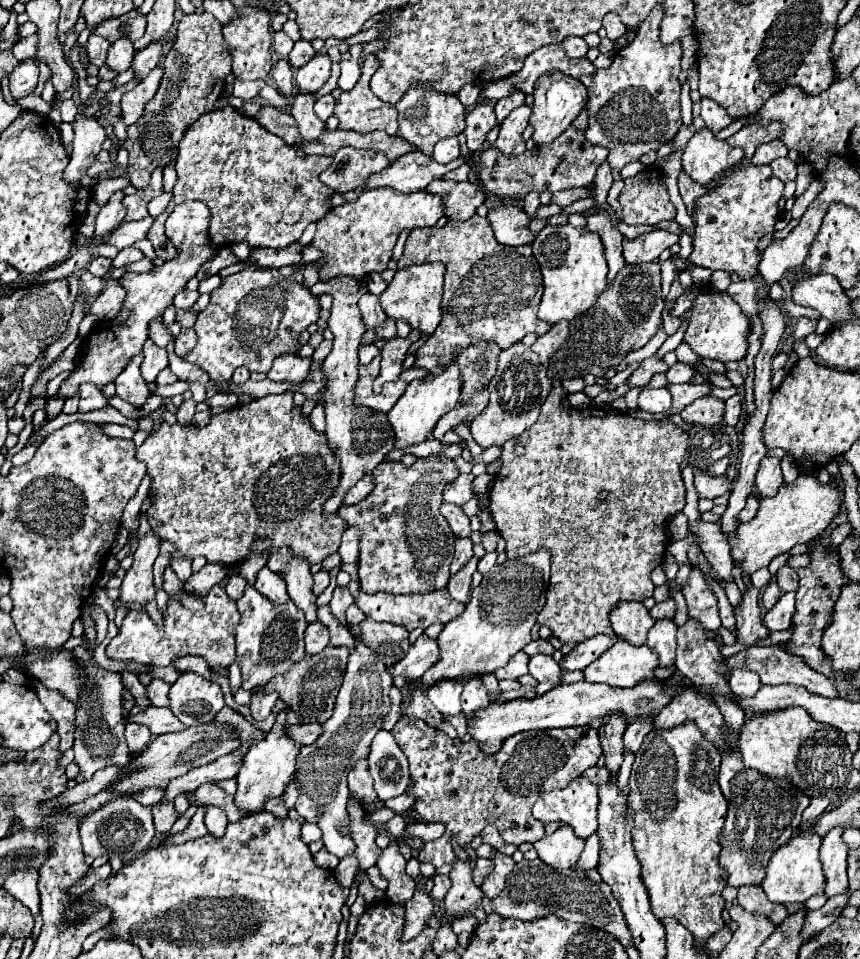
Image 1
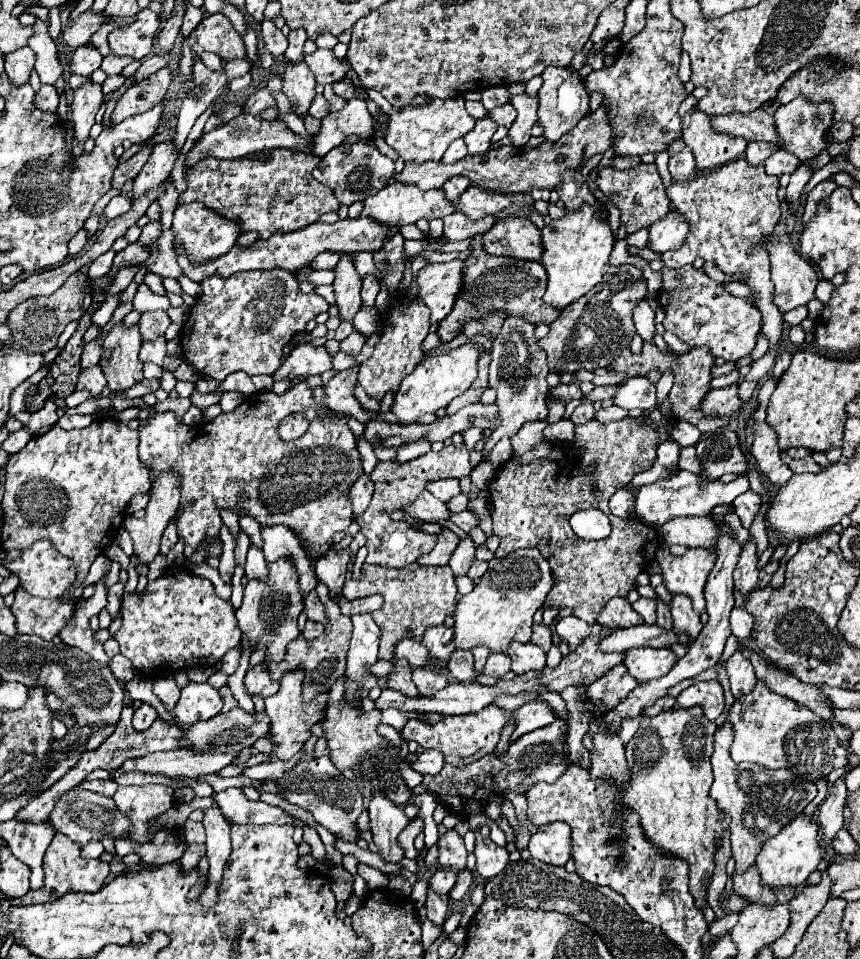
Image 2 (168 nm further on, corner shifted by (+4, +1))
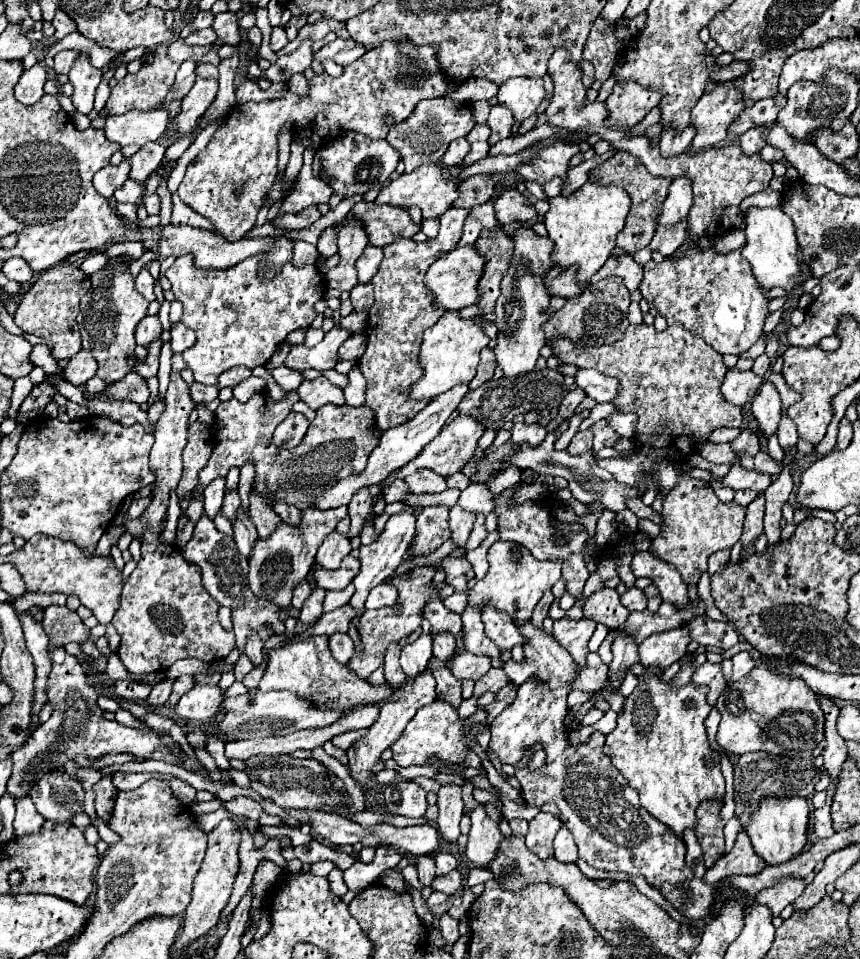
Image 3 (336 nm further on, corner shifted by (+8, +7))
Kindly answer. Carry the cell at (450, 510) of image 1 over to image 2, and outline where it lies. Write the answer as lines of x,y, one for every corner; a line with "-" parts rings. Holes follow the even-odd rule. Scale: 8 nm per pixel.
424,490
416,500
410,504
404,504
402,510
414,520
414,522
436,522
436,520
446,520
450,516
448,508
444,502
434,498
428,490

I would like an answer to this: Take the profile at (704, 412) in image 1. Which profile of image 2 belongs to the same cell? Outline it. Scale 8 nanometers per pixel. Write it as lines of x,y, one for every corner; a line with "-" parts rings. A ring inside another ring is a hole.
738,384
710,390
708,398
704,398
704,410
708,410
708,414
732,416
736,410
740,410
740,406
742,400
738,398

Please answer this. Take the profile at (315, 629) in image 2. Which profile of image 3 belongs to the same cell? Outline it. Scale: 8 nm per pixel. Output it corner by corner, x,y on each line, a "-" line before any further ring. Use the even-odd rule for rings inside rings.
314,588
314,590
312,590
312,594
308,596
308,600
306,600
304,606
302,606
300,622
304,622
304,624
314,624
314,622
324,614
324,608
322,608
324,594
326,594
326,590
322,590
322,588

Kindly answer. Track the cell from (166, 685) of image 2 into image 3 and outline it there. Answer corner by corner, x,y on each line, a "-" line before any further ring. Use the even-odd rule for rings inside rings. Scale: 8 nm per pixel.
180,676
180,678
176,678
174,680
174,684
172,684
172,694
170,694
170,698
168,698
168,706
176,706
176,702
180,700
180,696
182,694
186,694
190,688
194,686
194,680
192,680
192,676

